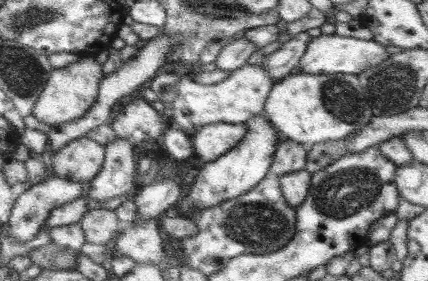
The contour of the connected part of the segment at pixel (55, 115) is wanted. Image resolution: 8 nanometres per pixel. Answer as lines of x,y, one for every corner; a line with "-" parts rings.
94,55
81,56
79,60
64,68
52,68
45,88
32,107
32,116
38,122
48,124
51,128
58,126
58,124
66,124
70,120
82,118
95,104
102,78
102,64
96,60

